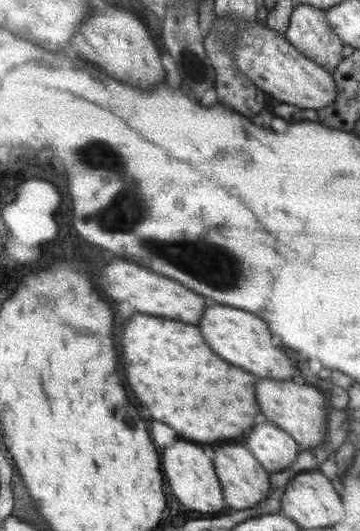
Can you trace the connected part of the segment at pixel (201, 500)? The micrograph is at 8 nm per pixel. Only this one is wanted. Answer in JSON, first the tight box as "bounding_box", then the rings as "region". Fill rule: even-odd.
{"bounding_box":[163,441,229,513],"region":[[[177,441],[163,453],[163,469],[169,477],[169,483],[173,485],[177,499],[183,501],[183,505],[187,505],[189,509],[201,513],[217,513],[223,507],[229,507],[221,481],[215,473],[215,461],[203,451],[203,447],[189,441]]]}

